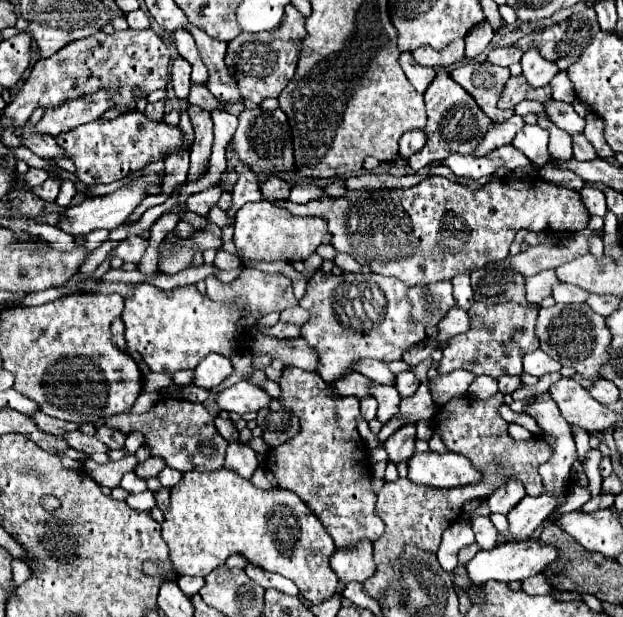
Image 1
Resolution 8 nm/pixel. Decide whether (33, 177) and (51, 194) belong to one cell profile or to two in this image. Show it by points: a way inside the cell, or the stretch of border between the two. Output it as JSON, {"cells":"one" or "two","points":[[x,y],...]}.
{"cells":"two","points":[[31,188],[41,185],[42,183],[44,183],[44,181],[46,181],[46,179],[53,179],[54,177],[58,178]]}

